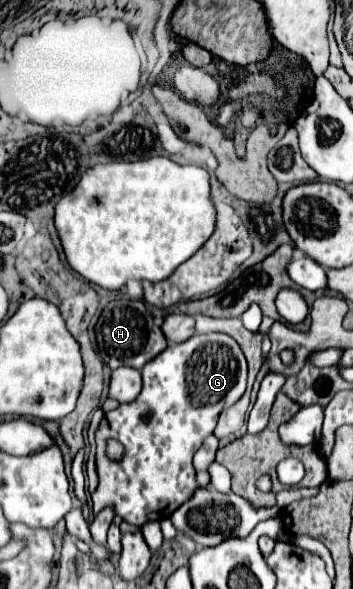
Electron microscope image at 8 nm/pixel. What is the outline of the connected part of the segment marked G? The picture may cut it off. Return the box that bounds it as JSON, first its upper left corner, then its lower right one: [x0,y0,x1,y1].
[91,333,247,527]

